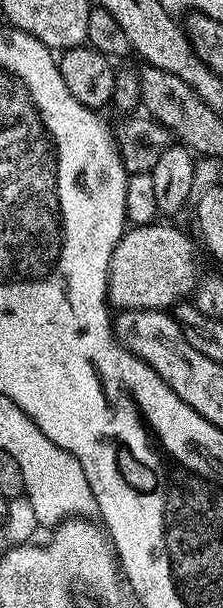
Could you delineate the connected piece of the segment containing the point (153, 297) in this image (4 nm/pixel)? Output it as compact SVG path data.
M171 222L128 227L113 250L107 279L107 302L115 310L170 309L194 293L201 279L195 244Z

